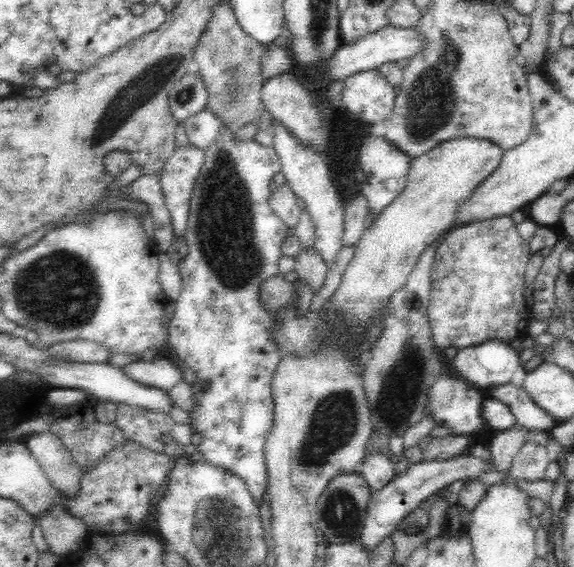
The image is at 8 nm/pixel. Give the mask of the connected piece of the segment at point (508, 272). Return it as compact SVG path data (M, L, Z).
M510 216L453 227L438 244L431 271L428 317L439 349L476 345L488 340L511 342L525 336L530 308L524 300L529 241L520 237Z

